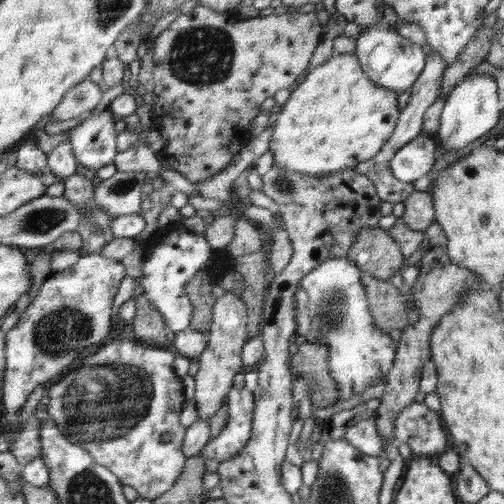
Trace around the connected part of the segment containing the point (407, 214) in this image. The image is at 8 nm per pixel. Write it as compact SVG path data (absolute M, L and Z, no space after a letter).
M414 191L404 202L405 211L401 216L408 228L425 231L435 220L435 206L433 205L433 196L426 191Z

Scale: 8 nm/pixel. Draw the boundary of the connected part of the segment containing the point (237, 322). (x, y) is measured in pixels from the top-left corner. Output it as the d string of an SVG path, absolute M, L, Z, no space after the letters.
M227 292L215 304L215 322L208 332L208 348L200 355L201 369L197 374L197 390L192 393L198 402L200 419L211 420L223 411L227 398L234 389L234 380L242 368L242 346L247 342L247 312L244 301L235 292Z

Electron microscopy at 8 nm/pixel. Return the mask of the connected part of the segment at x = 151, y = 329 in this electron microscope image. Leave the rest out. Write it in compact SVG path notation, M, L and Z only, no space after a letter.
M145 294L136 299L138 312L133 321L136 336L152 346L166 349L173 347L174 334L167 325L163 312Z

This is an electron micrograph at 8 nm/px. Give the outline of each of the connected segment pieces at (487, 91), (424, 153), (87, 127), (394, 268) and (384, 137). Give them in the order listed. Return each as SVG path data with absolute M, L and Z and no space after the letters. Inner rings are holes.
M470 75L449 92L441 112L438 131L441 152L460 150L489 133L489 130L498 124L502 112L498 109L500 100L496 92L496 84L496 79L492 75Z
M419 134L401 146L390 160L392 175L402 182L409 183L426 176L435 163L435 150L436 144L432 137Z
M104 109L98 114L82 116L84 120L69 132L69 140L79 163L98 170L115 163L118 151L118 130L114 112Z
M380 227L363 228L352 243L349 259L363 274L386 280L406 268L402 246Z
M354 53L332 55L326 62L312 67L311 74L291 90L290 97L282 105L269 144L274 166L286 172L324 176L344 168L355 168L372 159L386 146L397 126L401 114L397 107L398 95L395 90L373 83Z

